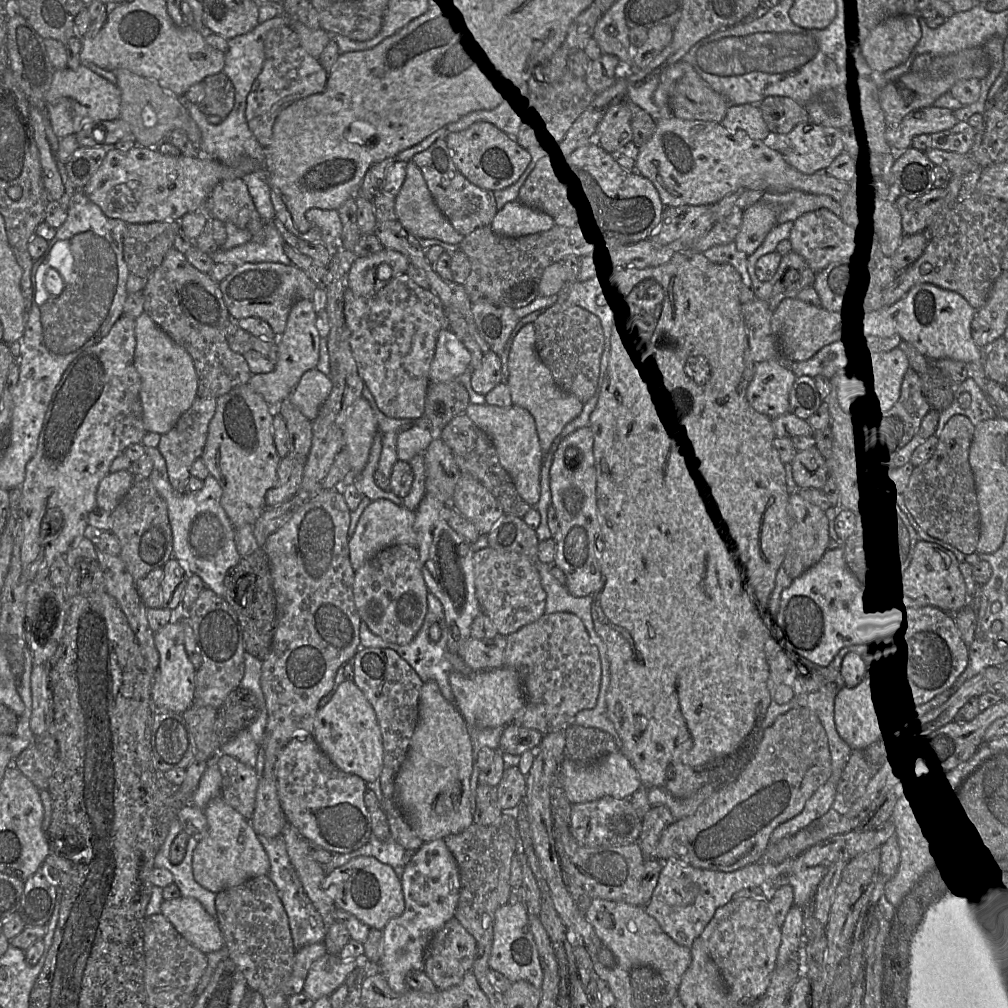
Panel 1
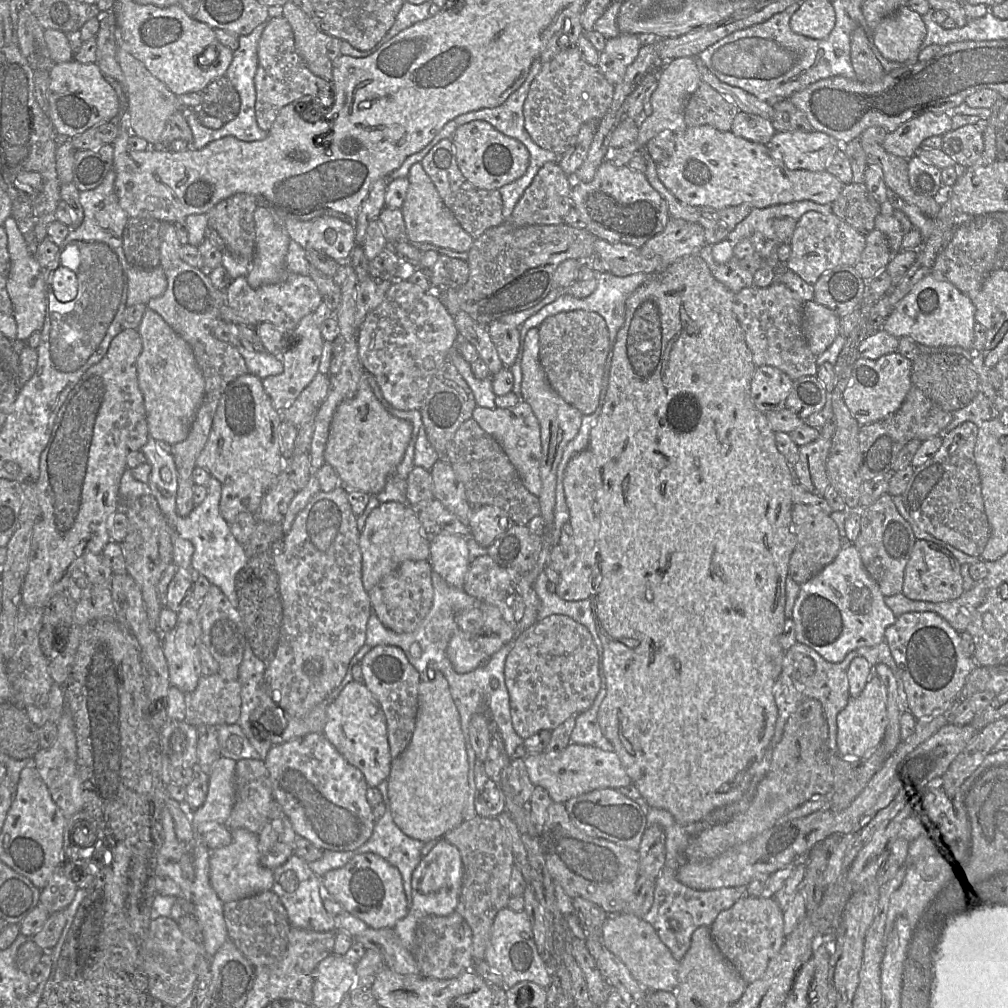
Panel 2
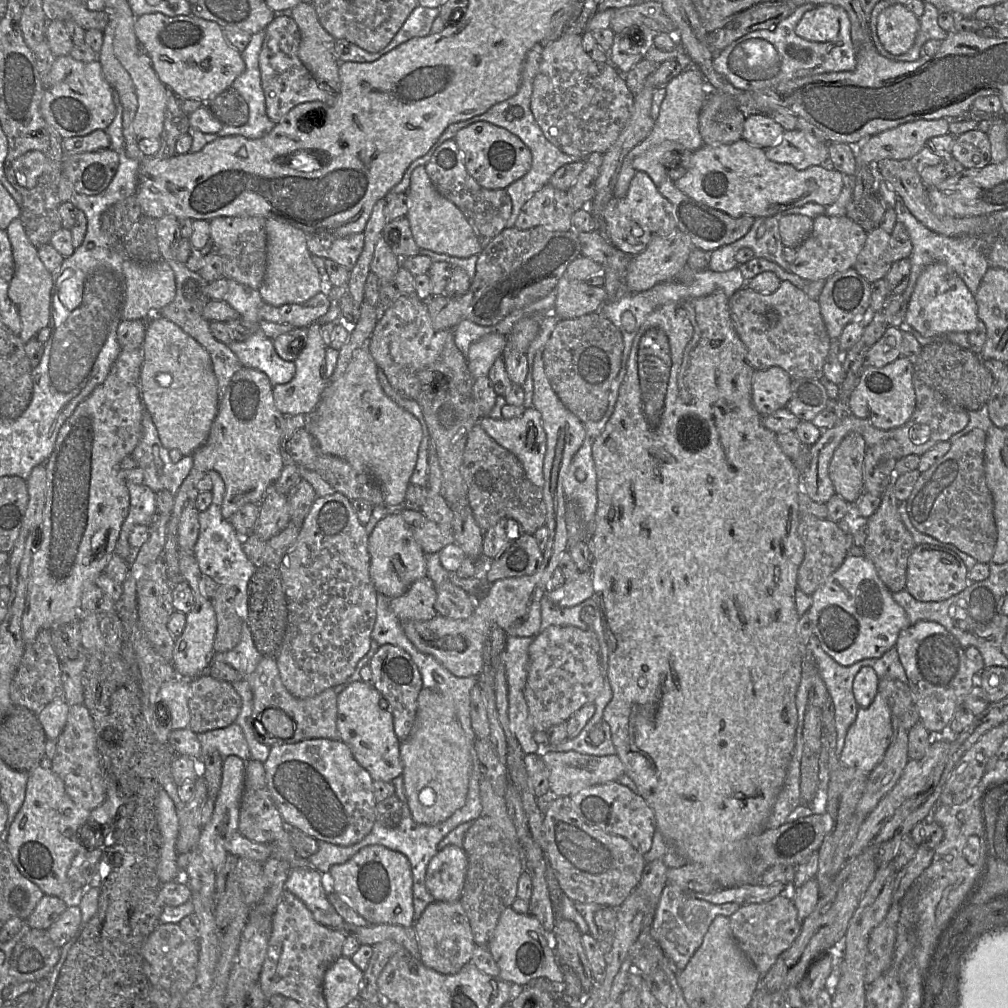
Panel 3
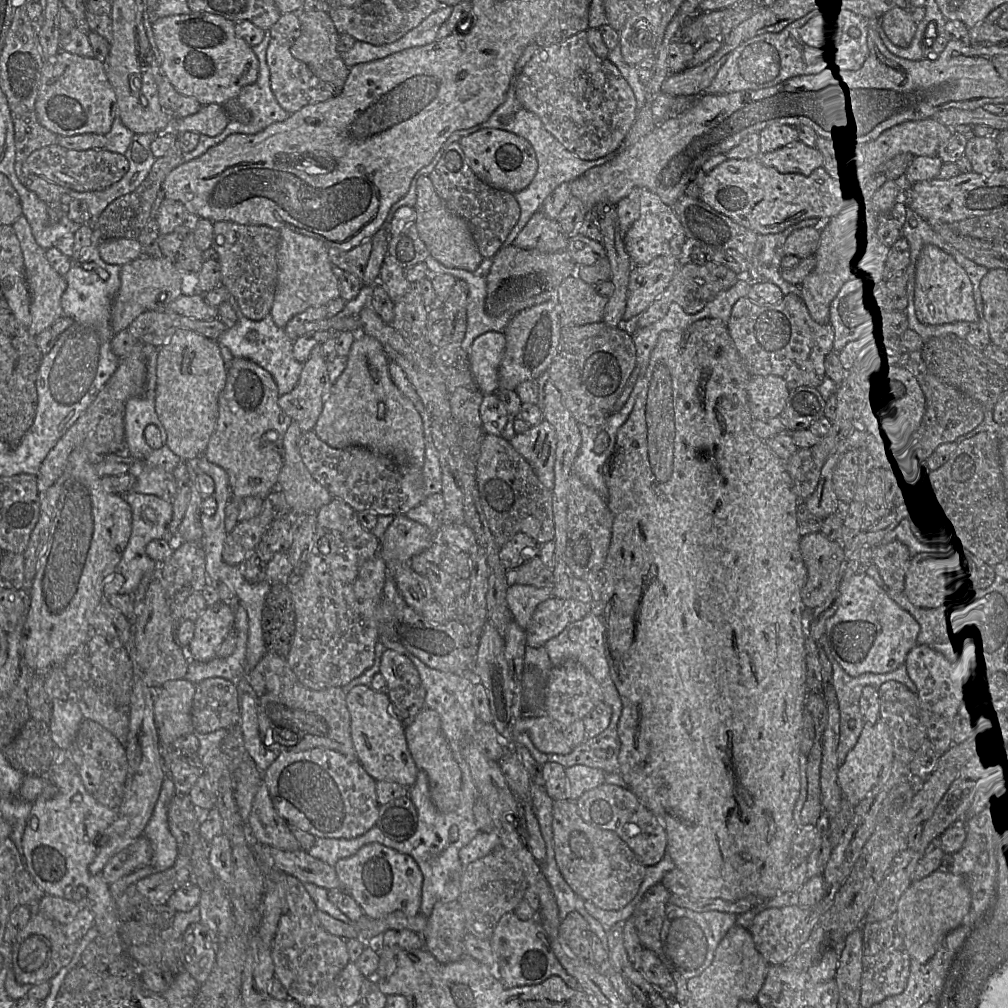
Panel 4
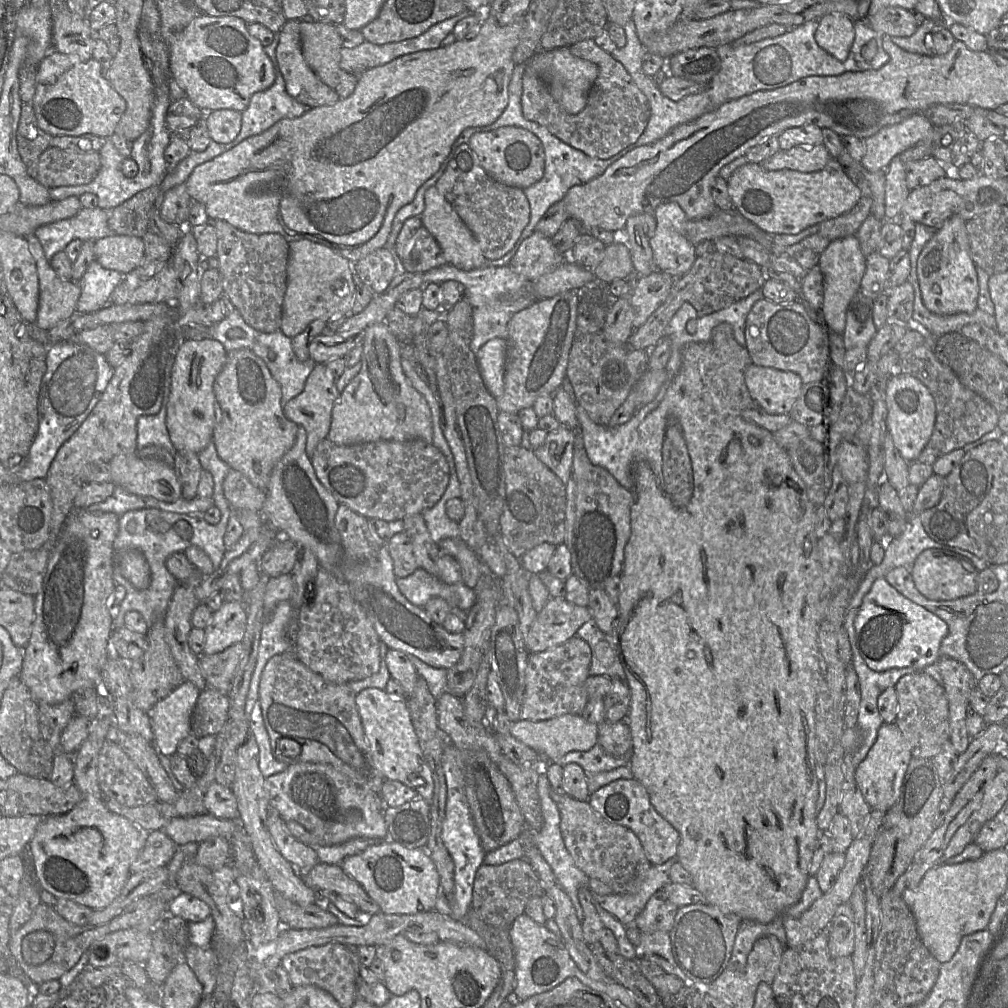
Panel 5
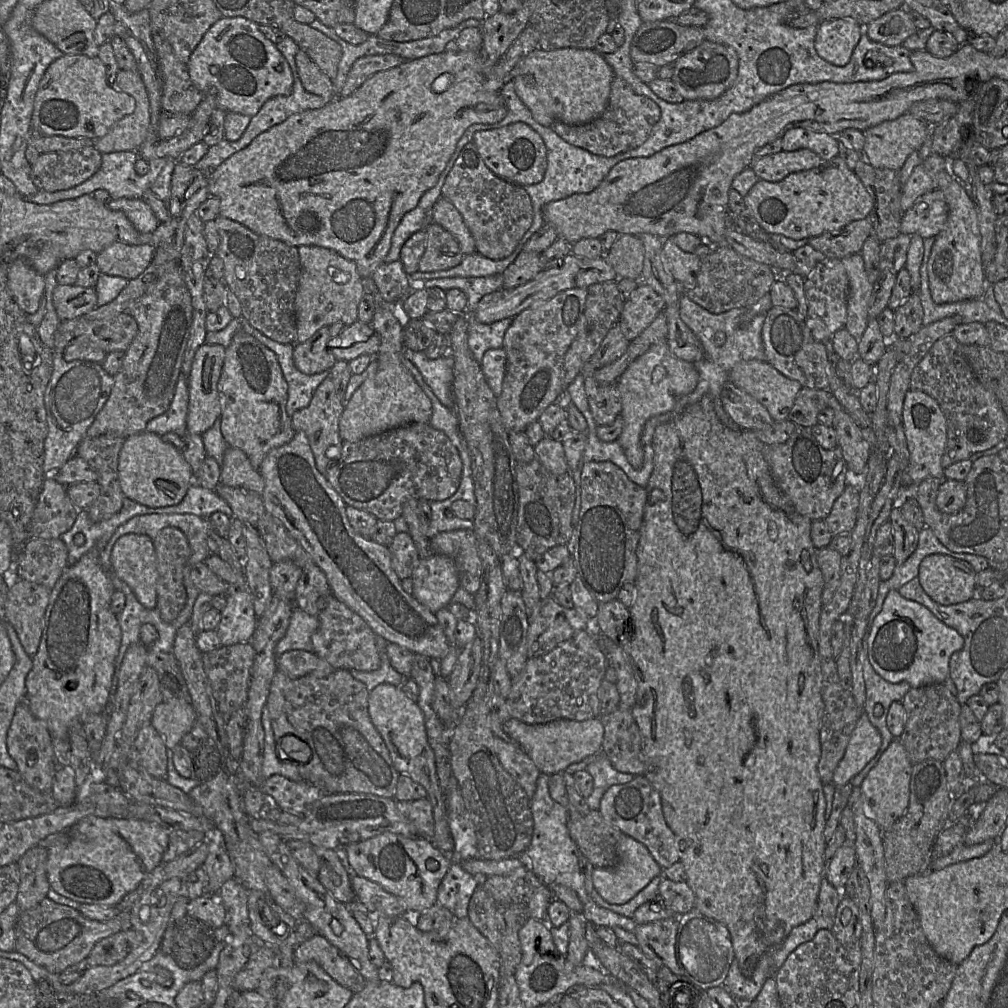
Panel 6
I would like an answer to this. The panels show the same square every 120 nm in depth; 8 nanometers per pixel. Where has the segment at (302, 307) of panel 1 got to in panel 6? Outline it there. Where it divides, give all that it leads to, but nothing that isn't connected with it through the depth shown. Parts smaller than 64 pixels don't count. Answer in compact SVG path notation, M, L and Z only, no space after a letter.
M329 376L317 387L310 404L291 416L295 431L306 434L316 468L324 477L330 460L326 454L328 448L343 442L339 434L339 420L343 410L343 402L337 396Z

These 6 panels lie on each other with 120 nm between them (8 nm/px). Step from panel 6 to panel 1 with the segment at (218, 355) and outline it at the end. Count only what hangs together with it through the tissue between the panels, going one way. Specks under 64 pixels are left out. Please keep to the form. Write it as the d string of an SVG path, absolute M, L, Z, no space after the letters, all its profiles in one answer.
M144 312L135 319L135 337L134 365L141 380L144 428L163 435L176 425L195 400L198 379L194 363L189 353Z

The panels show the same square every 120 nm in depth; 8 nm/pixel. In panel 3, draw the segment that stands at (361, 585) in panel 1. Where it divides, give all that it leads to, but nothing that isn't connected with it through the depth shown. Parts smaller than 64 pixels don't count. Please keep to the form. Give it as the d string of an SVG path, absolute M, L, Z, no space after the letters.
M428 576L414 582L403 595L389 599L391 610L400 621L429 621L439 615L435 608L437 599L435 585Z

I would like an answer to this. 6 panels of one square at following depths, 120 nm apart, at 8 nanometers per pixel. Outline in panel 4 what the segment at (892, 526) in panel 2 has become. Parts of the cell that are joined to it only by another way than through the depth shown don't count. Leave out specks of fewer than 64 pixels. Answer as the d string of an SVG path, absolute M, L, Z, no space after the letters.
M898 540L875 547L872 566L881 575L888 591L904 591L913 557L908 546Z

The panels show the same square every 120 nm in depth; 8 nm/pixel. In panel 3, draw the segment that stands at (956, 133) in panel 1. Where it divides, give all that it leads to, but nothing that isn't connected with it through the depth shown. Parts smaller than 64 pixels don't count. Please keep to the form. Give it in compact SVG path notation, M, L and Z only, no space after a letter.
M975 129L956 136L951 156L966 169L987 166L991 163L990 142L987 134Z

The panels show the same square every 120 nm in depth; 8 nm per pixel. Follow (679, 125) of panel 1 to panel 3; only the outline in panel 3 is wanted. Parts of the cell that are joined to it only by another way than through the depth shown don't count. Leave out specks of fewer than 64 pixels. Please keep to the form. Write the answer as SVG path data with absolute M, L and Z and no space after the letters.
M741 139L726 145L703 145L695 150L685 174L674 184L695 201L731 217L749 215L759 218L774 216L807 203L829 206L840 195L846 176L829 165L797 170L790 164L773 162L767 158L765 149Z

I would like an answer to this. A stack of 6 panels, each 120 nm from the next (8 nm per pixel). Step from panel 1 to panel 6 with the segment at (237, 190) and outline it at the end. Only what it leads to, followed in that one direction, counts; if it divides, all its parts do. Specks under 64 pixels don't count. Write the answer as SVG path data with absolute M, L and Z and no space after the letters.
M218 216L214 220L220 242L216 255L224 263L223 281L238 298L242 316L263 335L281 344L297 344L297 327L294 302L301 276L298 248L283 241L254 233L244 225L229 218Z

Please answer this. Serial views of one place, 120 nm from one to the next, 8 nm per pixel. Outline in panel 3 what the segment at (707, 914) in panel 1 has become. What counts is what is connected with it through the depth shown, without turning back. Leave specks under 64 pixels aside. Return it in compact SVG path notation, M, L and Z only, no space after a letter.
M667 883L662 890L650 926L651 937L659 944L665 956L673 963L677 972L686 967L691 957L700 947L715 917L730 917L740 907L734 902L713 904L705 900L690 897L689 893L696 892L685 892L677 886Z

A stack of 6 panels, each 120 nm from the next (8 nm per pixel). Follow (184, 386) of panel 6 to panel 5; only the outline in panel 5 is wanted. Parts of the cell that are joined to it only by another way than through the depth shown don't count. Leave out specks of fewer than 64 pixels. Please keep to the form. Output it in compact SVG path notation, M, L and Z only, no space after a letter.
M165 389L161 409L156 415L140 416L137 420L137 448L150 445L159 446L167 450L172 456L177 450L172 444L166 426L167 403L169 389Z

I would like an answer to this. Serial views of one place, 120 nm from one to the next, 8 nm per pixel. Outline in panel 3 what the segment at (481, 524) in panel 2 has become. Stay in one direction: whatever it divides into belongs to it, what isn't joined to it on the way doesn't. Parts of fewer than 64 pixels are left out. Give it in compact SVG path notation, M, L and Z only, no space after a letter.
M503 518L484 532L483 556L492 561L501 556L515 540L524 533L520 524L510 518Z

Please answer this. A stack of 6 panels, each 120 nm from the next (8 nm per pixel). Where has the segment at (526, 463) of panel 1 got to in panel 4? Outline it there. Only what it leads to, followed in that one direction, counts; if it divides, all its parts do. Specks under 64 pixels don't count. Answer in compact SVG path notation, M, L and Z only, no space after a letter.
M543 420L525 432L514 434L509 441L531 465L541 483L552 490L556 446L556 434L552 425Z

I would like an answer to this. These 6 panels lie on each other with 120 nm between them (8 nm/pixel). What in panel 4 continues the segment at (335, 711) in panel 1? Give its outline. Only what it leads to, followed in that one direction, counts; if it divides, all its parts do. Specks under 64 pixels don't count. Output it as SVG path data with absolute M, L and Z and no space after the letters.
M357 685L346 694L350 714L350 732L357 753L357 761L375 781L388 781L411 787L417 768L405 738L405 725L395 716L387 694L367 685Z

